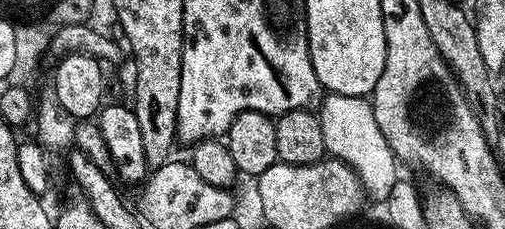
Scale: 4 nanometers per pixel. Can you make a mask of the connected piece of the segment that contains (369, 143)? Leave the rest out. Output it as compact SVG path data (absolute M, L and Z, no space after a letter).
M327 93L318 104L317 114L321 121L321 133L325 137L327 155L340 159L355 171L368 200L387 200L393 185L401 178L401 164L396 159L389 141L385 141L385 133L381 133L377 126L377 117L373 117L370 98Z

